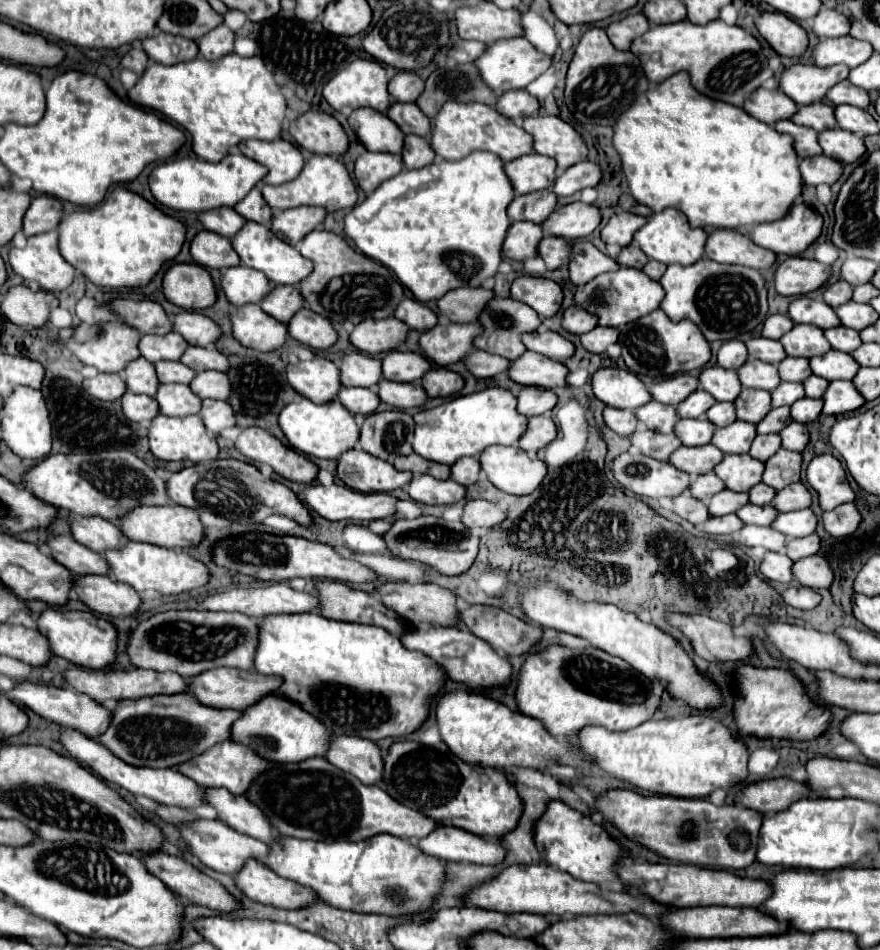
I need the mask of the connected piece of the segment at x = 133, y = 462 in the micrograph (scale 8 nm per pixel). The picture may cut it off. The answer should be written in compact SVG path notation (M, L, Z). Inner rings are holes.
M103 450L99 454L53 454L27 468L23 486L31 494L55 508L65 508L79 516L101 516L105 520L119 520L135 506L163 506L171 504L165 492L165 474L147 466L127 450Z

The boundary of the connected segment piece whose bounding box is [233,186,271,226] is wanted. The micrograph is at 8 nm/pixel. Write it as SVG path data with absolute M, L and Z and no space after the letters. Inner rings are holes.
M255 186L239 204L235 204L233 210L239 212L245 220L253 220L263 226L269 226L269 222L271 222L271 208L263 200L259 186Z

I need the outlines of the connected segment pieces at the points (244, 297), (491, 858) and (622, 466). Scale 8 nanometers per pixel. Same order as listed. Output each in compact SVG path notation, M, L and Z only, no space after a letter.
M233 266L223 272L221 288L233 306L243 306L251 302L259 304L261 298L271 290L271 284L257 270L247 266Z
M437 826L429 836L413 842L417 848L421 848L421 852L439 860L497 864L505 856L499 842L485 842L475 834L453 826Z
M633 452L615 456L611 472L625 490L649 498L671 498L683 494L691 484L691 476L677 470L669 462L653 460Z

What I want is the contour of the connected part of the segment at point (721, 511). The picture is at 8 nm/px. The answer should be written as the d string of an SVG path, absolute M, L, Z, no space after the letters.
M723 490L717 492L707 508L711 512L711 516L725 516L725 514L733 514L735 510L739 510L741 506L745 506L749 502L749 496L745 492L733 492L733 490Z

